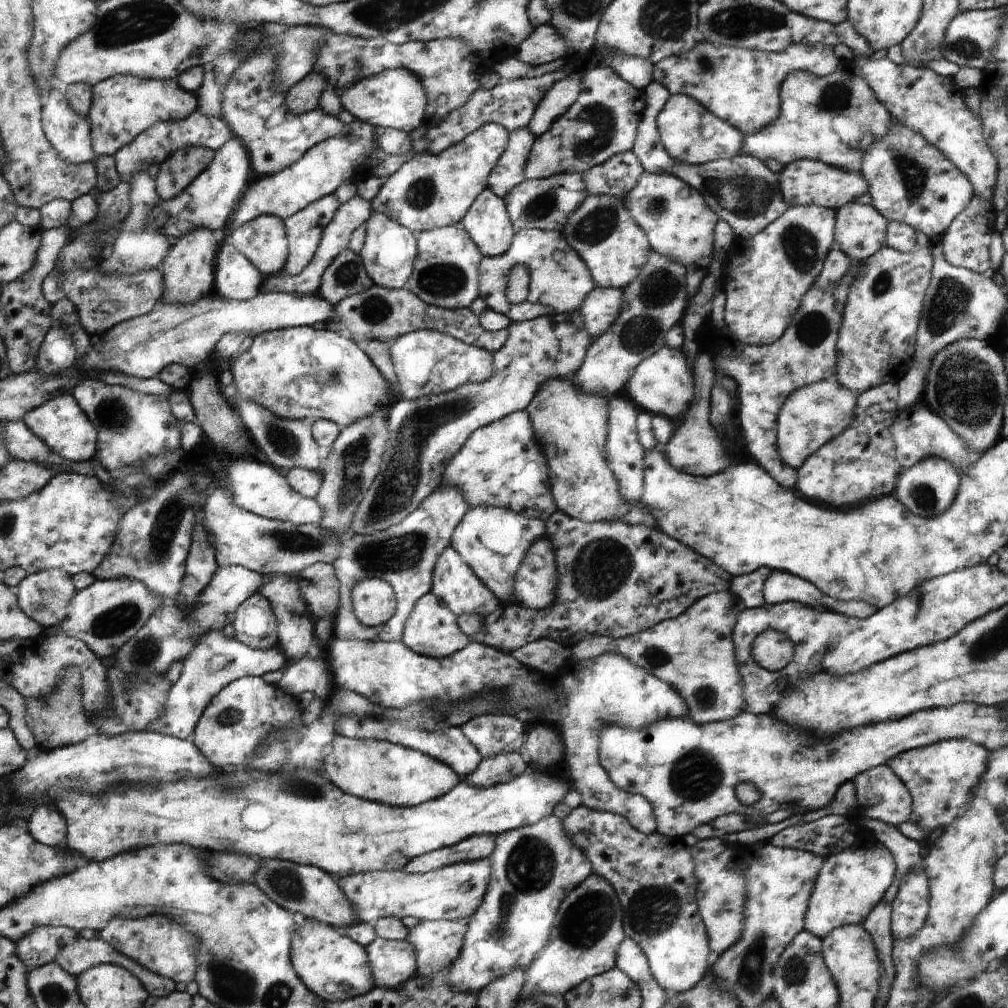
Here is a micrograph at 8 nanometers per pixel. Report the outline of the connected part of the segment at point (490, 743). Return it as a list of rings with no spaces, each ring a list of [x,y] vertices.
[[[486,713],[461,728],[483,758],[519,750],[524,744],[524,724],[513,714]]]

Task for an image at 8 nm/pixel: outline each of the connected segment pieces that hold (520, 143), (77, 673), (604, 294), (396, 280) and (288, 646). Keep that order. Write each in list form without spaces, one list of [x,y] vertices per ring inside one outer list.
[[[528,127],[513,131],[509,137],[510,151],[506,150],[488,181],[488,188],[504,202],[526,180],[527,160],[537,140]]]
[[[78,668],[67,670],[61,686],[54,695],[40,699],[32,697],[28,700],[30,724],[34,728],[39,747],[54,750],[59,747],[78,745],[93,735],[99,735],[98,726],[94,726],[84,708],[86,702],[83,698],[83,672]]]
[[[597,286],[585,297],[578,312],[590,338],[600,338],[609,331],[621,313],[622,298],[622,291]]]
[[[374,211],[363,225],[365,242],[359,256],[364,262],[366,273],[375,285],[386,289],[404,288],[413,275],[413,265],[418,255],[415,234],[398,221],[381,211]]]
[[[264,575],[263,584],[258,590],[273,608],[277,618],[277,646],[288,660],[288,663],[300,661],[307,657],[308,648],[312,644],[312,624],[310,624],[310,614],[306,610],[306,604],[302,600],[301,593],[293,576],[288,575]]]

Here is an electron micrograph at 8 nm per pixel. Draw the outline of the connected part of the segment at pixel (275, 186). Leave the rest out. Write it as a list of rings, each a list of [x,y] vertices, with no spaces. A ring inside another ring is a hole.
[[[359,119],[348,126],[349,133],[345,137],[322,140],[285,170],[253,179],[245,196],[238,202],[237,211],[223,237],[228,238],[242,224],[250,223],[261,215],[275,215],[285,221],[325,195],[336,193],[338,186],[347,179],[358,178],[363,173],[364,163],[368,162],[370,154],[378,148],[376,127]]]

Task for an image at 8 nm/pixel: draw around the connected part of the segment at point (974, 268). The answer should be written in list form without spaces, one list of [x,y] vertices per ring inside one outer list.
[[[975,195],[969,207],[940,236],[941,250],[943,251],[945,260],[954,267],[963,267],[969,269],[971,272],[988,275],[988,270],[992,270],[992,254],[989,253],[989,245],[992,243],[996,218],[997,211],[993,206],[992,200],[984,201]]]

